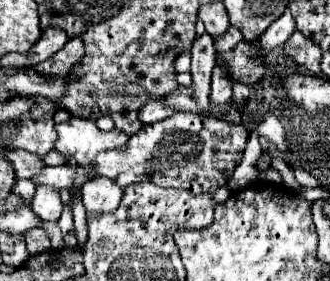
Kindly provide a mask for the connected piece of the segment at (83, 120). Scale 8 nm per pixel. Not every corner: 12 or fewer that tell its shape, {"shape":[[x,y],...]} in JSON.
{"shape":[[92,117],[56,125],[54,149],[68,161],[94,163],[126,145],[126,133],[100,131]]}

